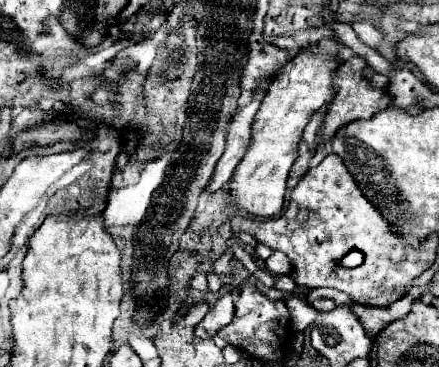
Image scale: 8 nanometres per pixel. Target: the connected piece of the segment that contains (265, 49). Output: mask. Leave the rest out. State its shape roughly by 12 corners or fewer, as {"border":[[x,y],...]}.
{"border":[[257,23],[243,65],[241,89],[281,69],[295,55],[263,37]]}

